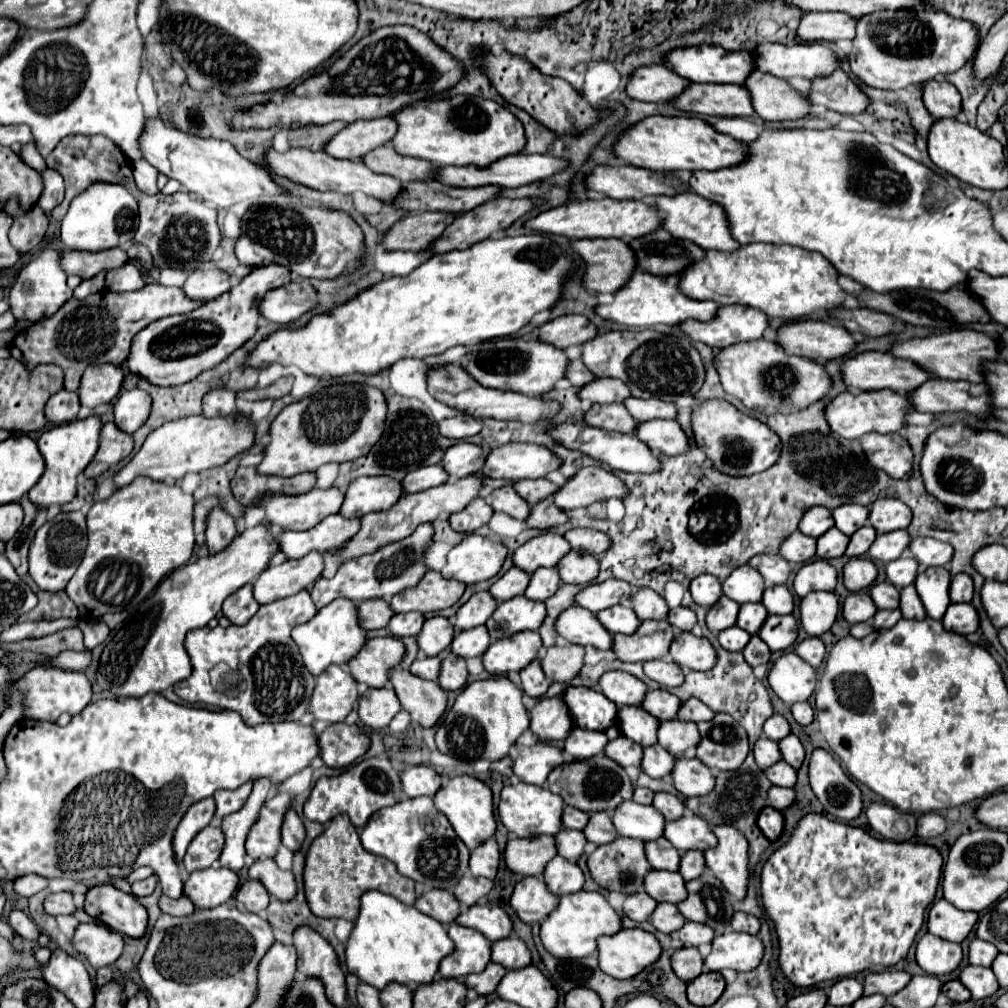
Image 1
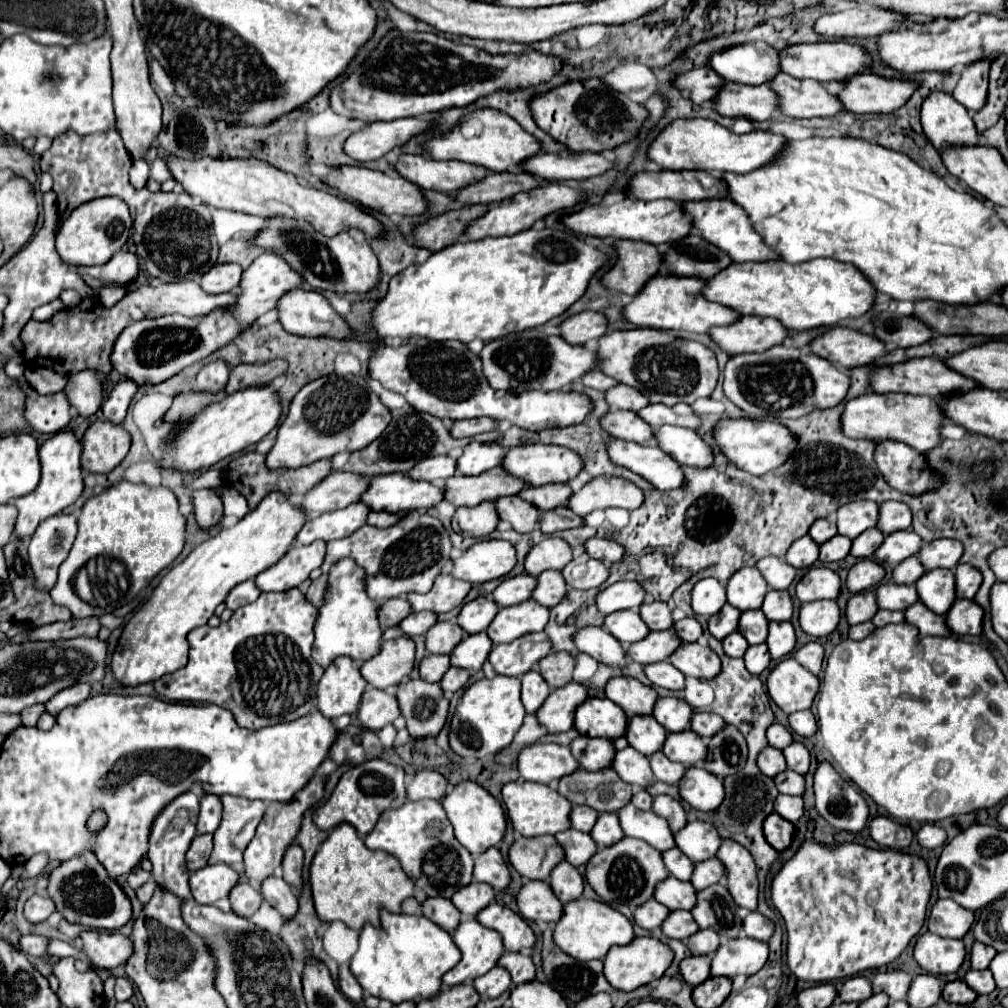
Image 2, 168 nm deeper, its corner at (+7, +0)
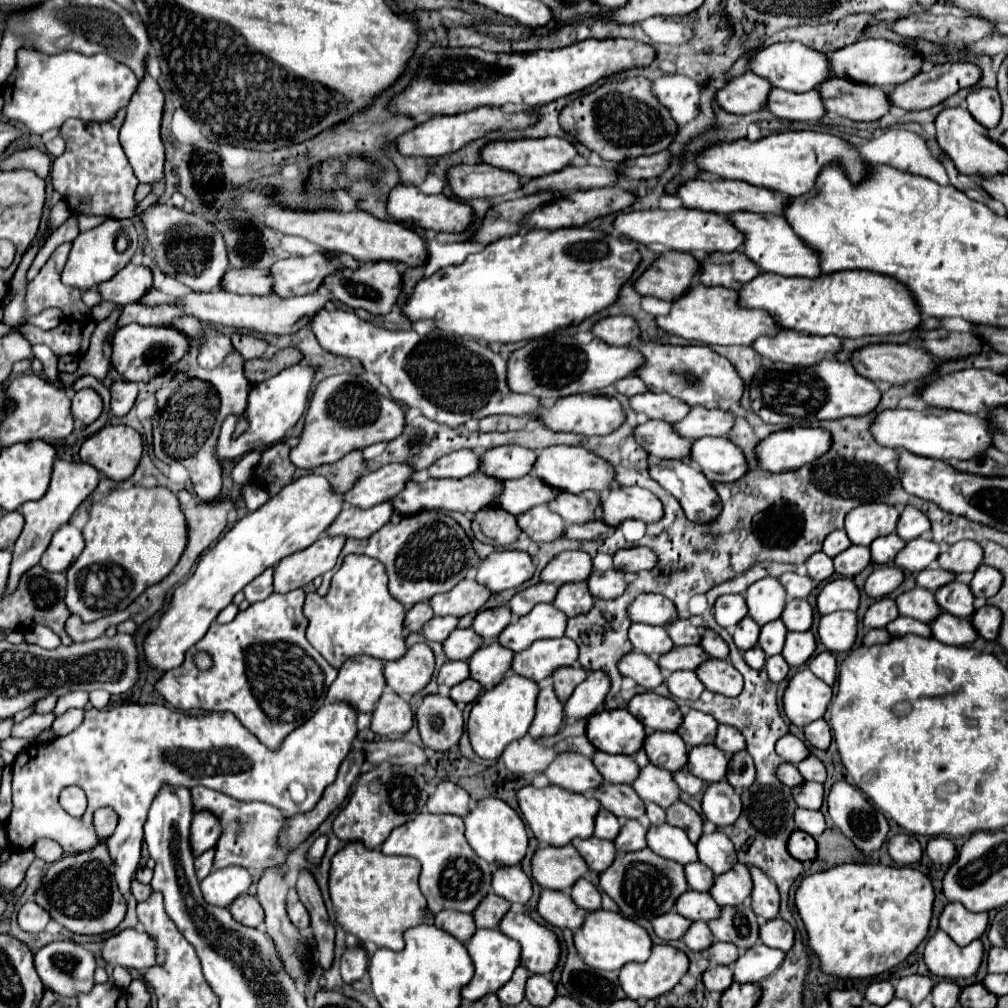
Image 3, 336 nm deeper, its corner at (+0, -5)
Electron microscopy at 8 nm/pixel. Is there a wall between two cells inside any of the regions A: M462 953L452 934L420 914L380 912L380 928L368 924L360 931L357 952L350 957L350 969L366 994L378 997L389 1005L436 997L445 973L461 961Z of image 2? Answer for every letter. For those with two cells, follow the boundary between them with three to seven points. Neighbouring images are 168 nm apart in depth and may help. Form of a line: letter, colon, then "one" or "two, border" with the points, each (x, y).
A: one

